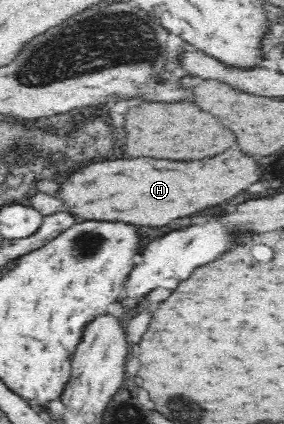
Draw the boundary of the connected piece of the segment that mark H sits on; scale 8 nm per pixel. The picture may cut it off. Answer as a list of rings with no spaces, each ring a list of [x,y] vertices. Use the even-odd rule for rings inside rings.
[[[228,149],[222,155],[202,159],[202,161],[156,161],[150,157],[138,157],[138,159],[118,159],[118,161],[104,161],[84,167],[80,173],[74,173],[66,183],[60,183],[58,197],[70,207],[72,213],[78,213],[80,217],[98,219],[98,221],[120,221],[128,225],[148,225],[148,227],[162,227],[168,225],[172,219],[178,217],[190,217],[198,211],[204,211],[208,207],[220,205],[242,191],[246,191],[250,185],[258,183],[262,179],[262,167],[258,161],[250,155],[246,155],[240,149]]]

